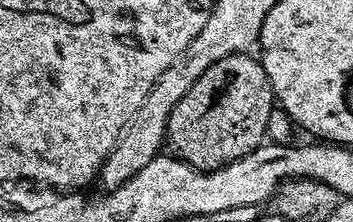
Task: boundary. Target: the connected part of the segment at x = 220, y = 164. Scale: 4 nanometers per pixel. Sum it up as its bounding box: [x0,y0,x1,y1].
[168,54,275,172]

